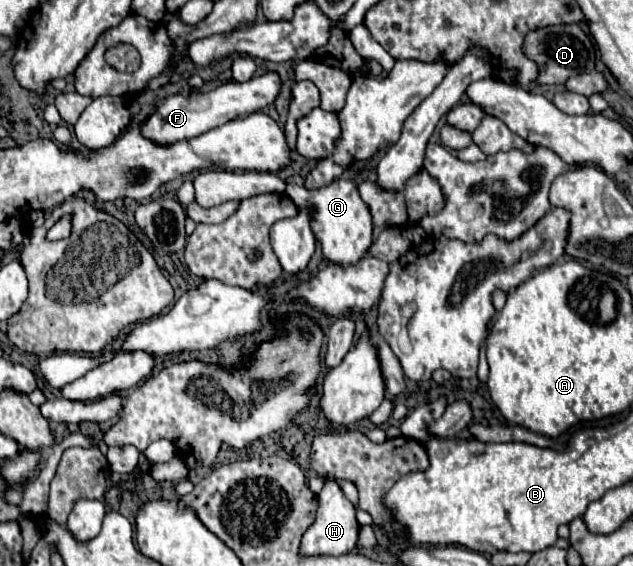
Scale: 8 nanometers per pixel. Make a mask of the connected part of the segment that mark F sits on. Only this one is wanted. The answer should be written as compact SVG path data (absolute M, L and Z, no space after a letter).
M265 73L261 77L253 77L245 83L223 83L221 87L213 89L213 91L195 91L191 95L173 95L173 97L165 97L157 103L157 107L149 113L149 117L143 121L141 135L161 147L179 143L179 141L189 141L193 137L199 137L203 133L207 133L209 129L215 129L227 121L245 117L249 113L255 113L263 107L267 107L269 103L275 101L277 93L281 89L281 81L277 73Z

